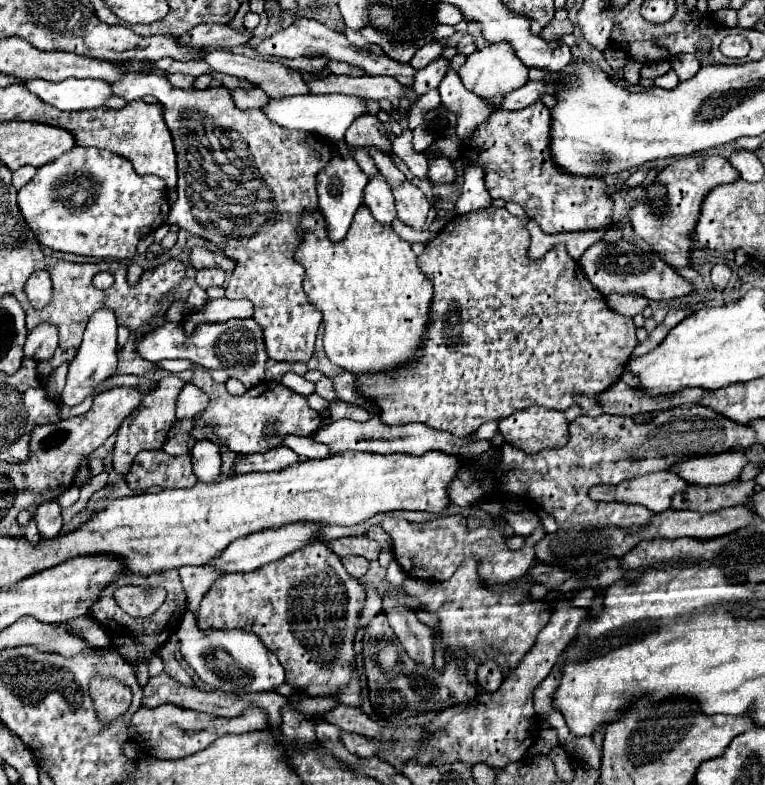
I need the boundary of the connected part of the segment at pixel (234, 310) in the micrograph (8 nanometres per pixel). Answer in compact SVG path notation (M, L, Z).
M211 299L207 301L199 311L187 315L187 319L183 321L183 331L187 335L193 335L193 331L201 325L207 325L207 323L225 323L229 319L249 319L253 317L253 305L251 301L247 299L237 299L237 301L231 301L231 299Z

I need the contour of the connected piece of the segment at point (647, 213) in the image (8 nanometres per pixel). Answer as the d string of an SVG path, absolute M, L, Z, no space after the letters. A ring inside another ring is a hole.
M713 155L713 157L681 157L675 159L669 167L665 167L657 181L661 181L667 187L667 209L665 213L655 213L649 205L649 201L641 201L633 205L629 217L635 229L635 235L645 239L659 255L661 259L671 267L689 267L689 255L691 255L691 231L695 227L703 197L717 185L725 185L731 181L737 181L739 173L727 163L725 157Z

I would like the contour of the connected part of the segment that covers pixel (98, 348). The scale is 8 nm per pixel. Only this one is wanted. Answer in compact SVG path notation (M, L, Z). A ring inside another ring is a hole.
M99 309L91 315L83 343L75 355L75 359L69 363L69 375L67 375L67 385L61 393L63 405L77 405L85 397L91 395L91 391L109 379L117 369L117 317L111 309Z

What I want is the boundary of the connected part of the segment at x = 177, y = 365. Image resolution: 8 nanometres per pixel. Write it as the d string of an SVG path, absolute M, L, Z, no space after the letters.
M159 361L157 363L157 369L163 369L163 371L169 371L169 373L181 373L181 371L187 371L191 369L191 361Z

